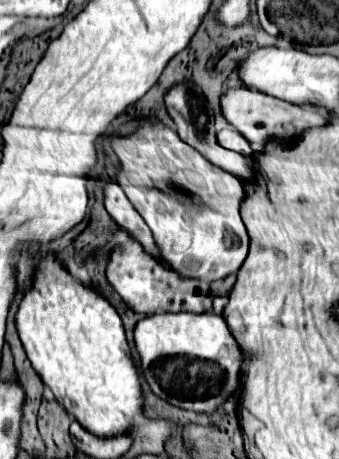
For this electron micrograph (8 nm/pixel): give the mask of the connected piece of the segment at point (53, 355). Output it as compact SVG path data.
M48 255L36 267L32 285L24 291L16 311L16 329L24 351L44 385L50 387L56 401L90 433L98 437L122 435L134 425L134 417L142 415L144 395L140 391L138 369L132 361L120 315L94 285L84 285L68 273L56 257Z

